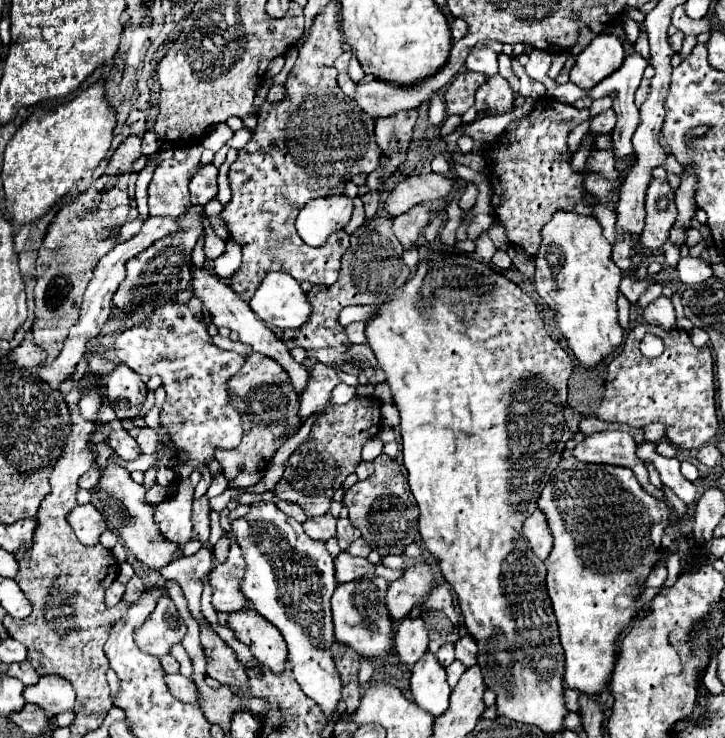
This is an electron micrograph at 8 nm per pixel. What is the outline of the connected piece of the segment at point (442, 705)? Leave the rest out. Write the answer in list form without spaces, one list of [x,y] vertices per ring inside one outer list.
[[[426,651],[424,657],[412,665],[410,691],[414,695],[414,703],[434,717],[448,709],[450,687],[446,671],[432,653]]]

